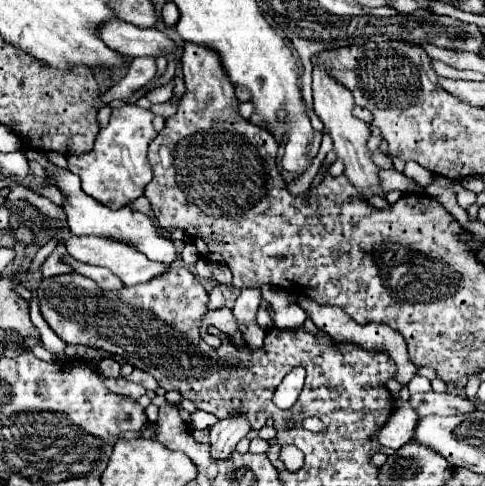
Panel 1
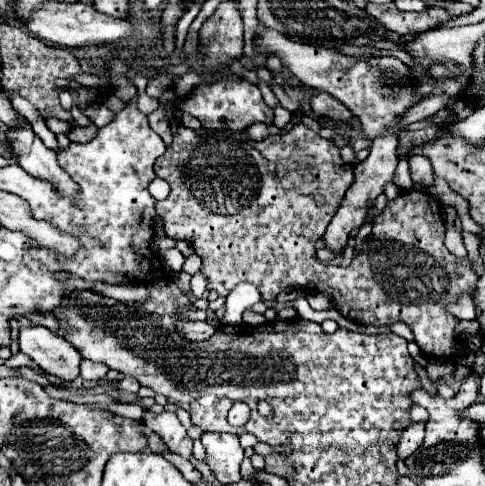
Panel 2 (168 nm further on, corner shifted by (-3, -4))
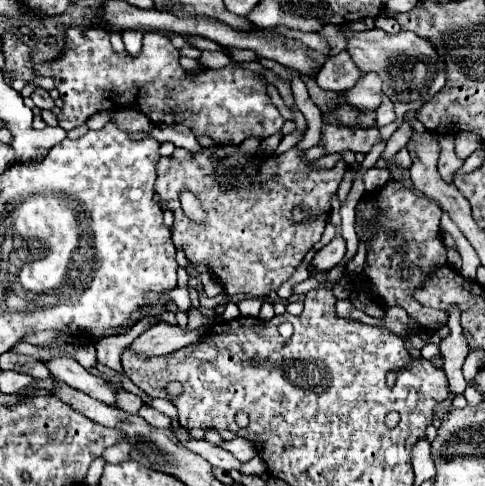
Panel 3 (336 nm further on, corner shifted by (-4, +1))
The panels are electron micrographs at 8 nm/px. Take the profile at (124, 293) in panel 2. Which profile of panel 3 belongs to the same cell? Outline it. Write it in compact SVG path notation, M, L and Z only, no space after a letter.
M184 286L184 288L174 288L174 290L168 292L168 296L176 302L179 310L186 312L186 314L192 310L192 300L190 300L190 290L188 290L188 286Z

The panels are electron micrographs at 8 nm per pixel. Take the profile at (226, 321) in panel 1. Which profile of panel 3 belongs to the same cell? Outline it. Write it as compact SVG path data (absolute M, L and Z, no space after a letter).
M160 322L152 328L148 328L144 334L140 334L128 348L134 354L140 356L166 356L174 350L180 350L194 340L200 340L202 330L182 330L180 326L172 326L166 322Z

